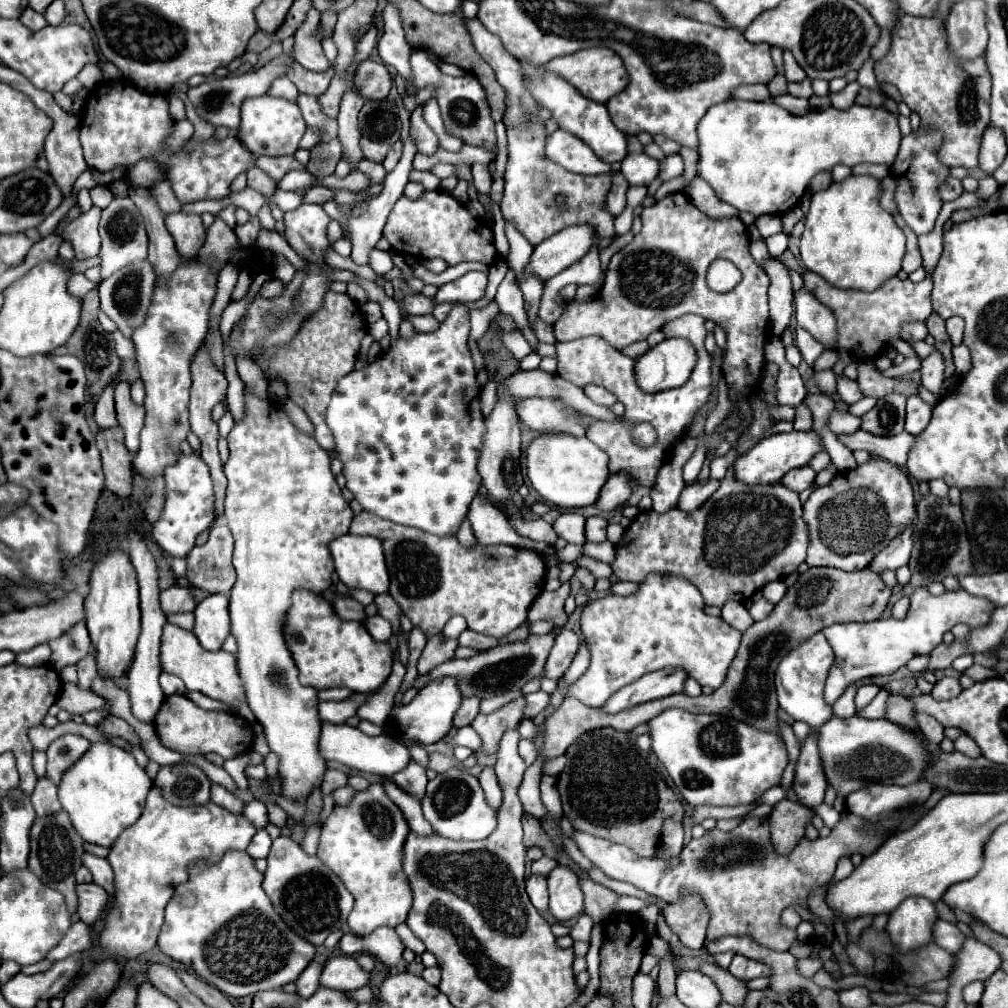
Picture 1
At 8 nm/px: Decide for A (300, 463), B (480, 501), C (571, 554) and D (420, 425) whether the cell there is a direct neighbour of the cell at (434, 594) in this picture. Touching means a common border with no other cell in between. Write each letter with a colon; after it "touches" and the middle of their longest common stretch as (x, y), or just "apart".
A: touches (350, 523)
B: touches (510, 545)
C: touches (544, 560)
D: touches (407, 525)

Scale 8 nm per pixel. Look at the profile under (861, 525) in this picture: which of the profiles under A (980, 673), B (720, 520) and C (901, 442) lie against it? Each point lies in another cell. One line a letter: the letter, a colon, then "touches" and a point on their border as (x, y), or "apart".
A: apart
B: touches (808, 531)
C: touches (889, 461)

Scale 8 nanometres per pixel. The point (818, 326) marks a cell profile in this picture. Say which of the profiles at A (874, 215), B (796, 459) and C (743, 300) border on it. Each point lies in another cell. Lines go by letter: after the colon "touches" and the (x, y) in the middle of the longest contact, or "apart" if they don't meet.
A: apart
B: apart
C: apart

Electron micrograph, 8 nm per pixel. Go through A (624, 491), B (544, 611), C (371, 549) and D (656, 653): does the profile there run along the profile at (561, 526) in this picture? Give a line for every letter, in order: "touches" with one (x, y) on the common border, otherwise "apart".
A: apart
B: apart
C: apart
D: apart

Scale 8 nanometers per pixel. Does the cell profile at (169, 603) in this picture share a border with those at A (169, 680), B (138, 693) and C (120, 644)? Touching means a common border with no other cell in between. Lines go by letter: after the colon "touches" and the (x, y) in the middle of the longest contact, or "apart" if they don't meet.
A: apart
B: touches (160, 605)
C: apart

